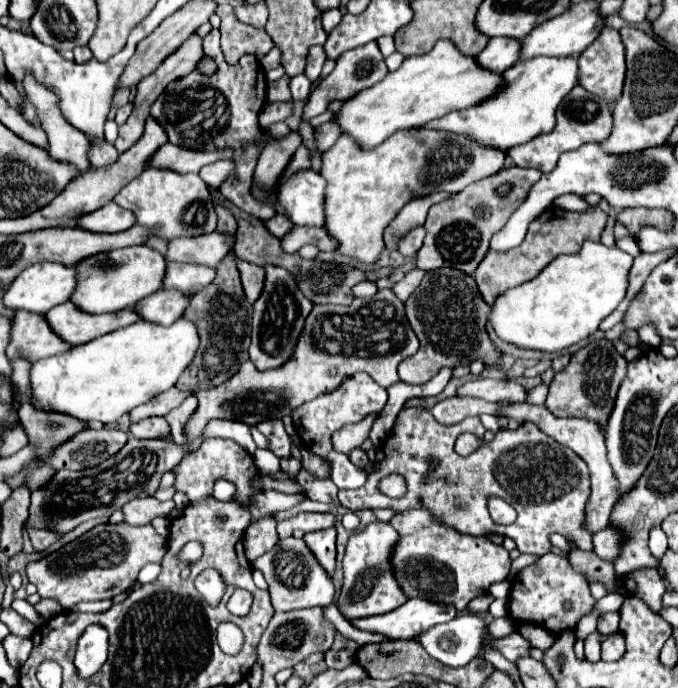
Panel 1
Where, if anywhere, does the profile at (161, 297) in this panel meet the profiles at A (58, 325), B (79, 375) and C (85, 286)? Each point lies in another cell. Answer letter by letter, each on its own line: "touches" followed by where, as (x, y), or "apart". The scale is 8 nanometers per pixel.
A: touches (136, 313)
B: touches (160, 323)
C: touches (147, 296)

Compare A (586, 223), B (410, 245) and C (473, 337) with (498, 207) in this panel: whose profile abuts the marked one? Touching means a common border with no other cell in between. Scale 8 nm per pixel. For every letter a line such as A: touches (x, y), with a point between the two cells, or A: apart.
A: touches (480, 261)
B: touches (424, 238)
C: touches (451, 267)

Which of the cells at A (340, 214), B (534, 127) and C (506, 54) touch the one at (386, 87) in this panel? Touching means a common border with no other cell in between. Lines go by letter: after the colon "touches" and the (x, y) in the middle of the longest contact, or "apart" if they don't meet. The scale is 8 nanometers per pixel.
A: touches (383, 140)
B: touches (469, 106)
C: touches (484, 67)

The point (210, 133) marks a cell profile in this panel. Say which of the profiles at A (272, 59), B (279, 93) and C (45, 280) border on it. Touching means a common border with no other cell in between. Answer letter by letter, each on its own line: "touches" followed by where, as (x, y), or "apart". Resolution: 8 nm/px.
A: touches (261, 64)
B: touches (265, 91)
C: apart

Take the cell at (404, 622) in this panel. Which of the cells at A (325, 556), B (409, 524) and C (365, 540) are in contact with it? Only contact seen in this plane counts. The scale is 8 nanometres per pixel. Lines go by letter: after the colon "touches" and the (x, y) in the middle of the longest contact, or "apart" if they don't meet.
A: apart
B: touches (436, 601)
C: touches (381, 613)

